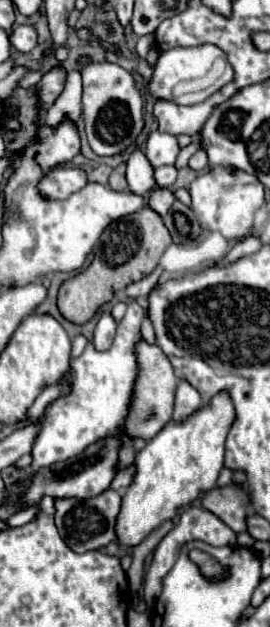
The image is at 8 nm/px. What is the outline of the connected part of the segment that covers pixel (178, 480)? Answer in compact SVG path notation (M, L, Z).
M228 390L218 392L208 404L202 404L182 422L168 422L136 456L136 478L122 498L122 510L116 522L118 542L124 548L140 544L162 522L172 520L176 512L192 500L212 490L224 468L224 442L234 424L234 404Z

